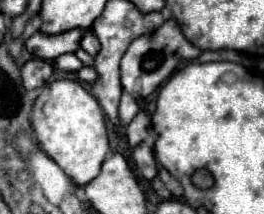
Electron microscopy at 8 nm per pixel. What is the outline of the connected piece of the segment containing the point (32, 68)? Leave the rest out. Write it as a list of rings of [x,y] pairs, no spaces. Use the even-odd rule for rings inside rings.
[[[30,59],[22,67],[22,83],[28,91],[42,87],[52,75],[52,65],[44,59]]]

